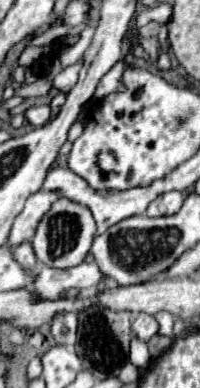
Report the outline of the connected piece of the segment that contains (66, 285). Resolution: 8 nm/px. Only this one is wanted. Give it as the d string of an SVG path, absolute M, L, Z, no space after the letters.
M80 263L78 267L70 269L40 267L32 283L32 297L36 301L54 301L64 291L88 289L98 285L100 279L104 277L98 273L98 267L94 263Z

